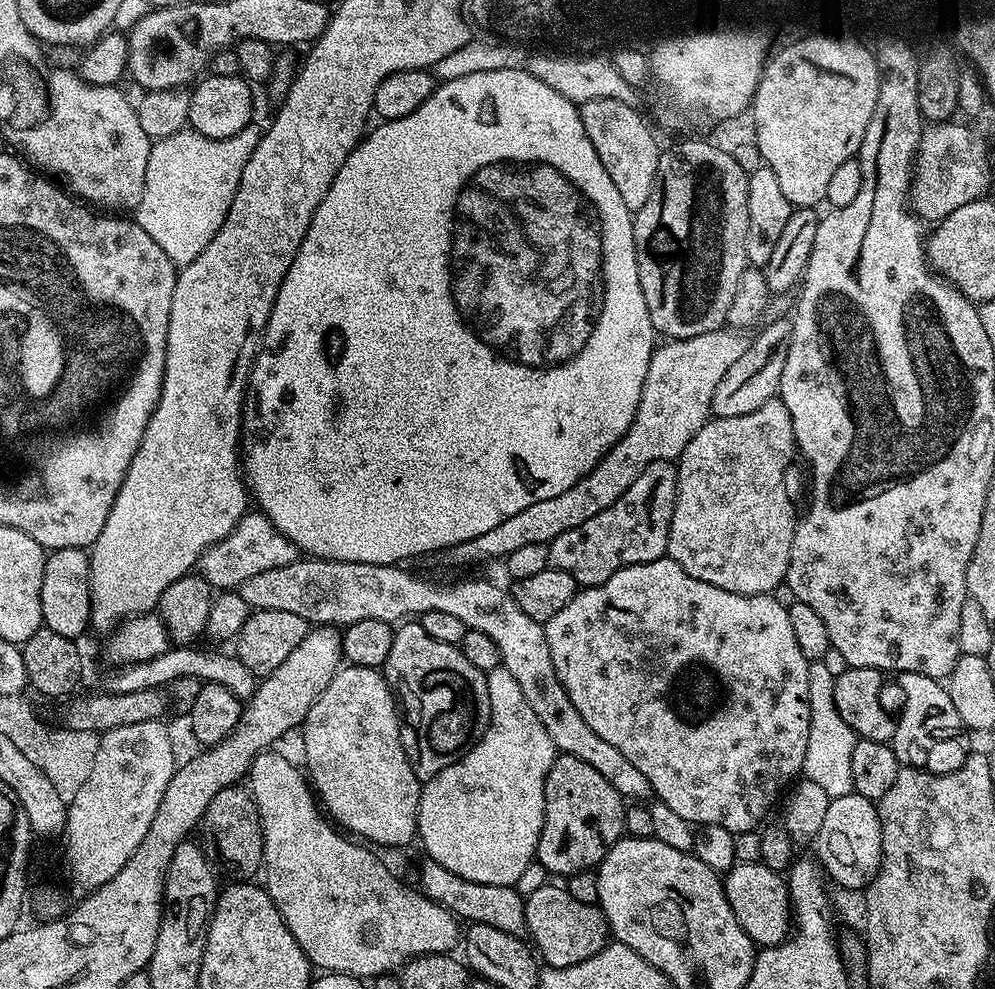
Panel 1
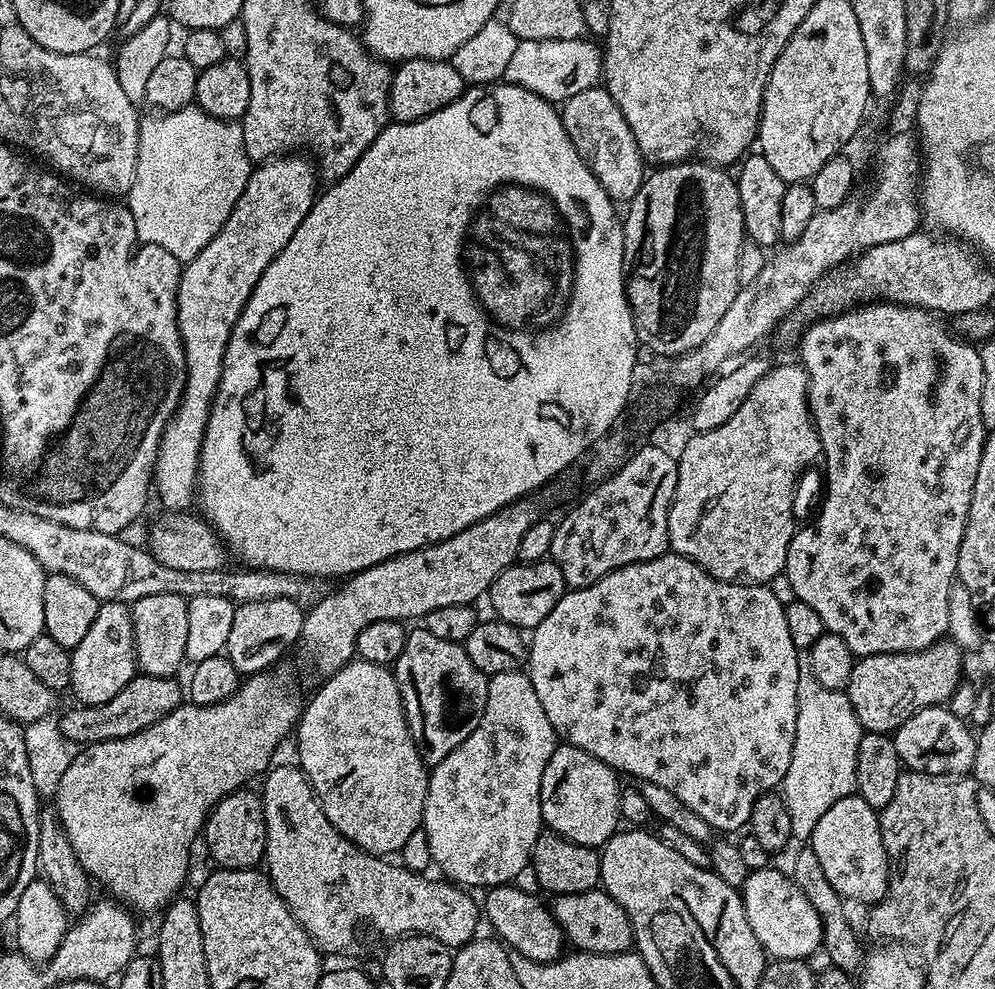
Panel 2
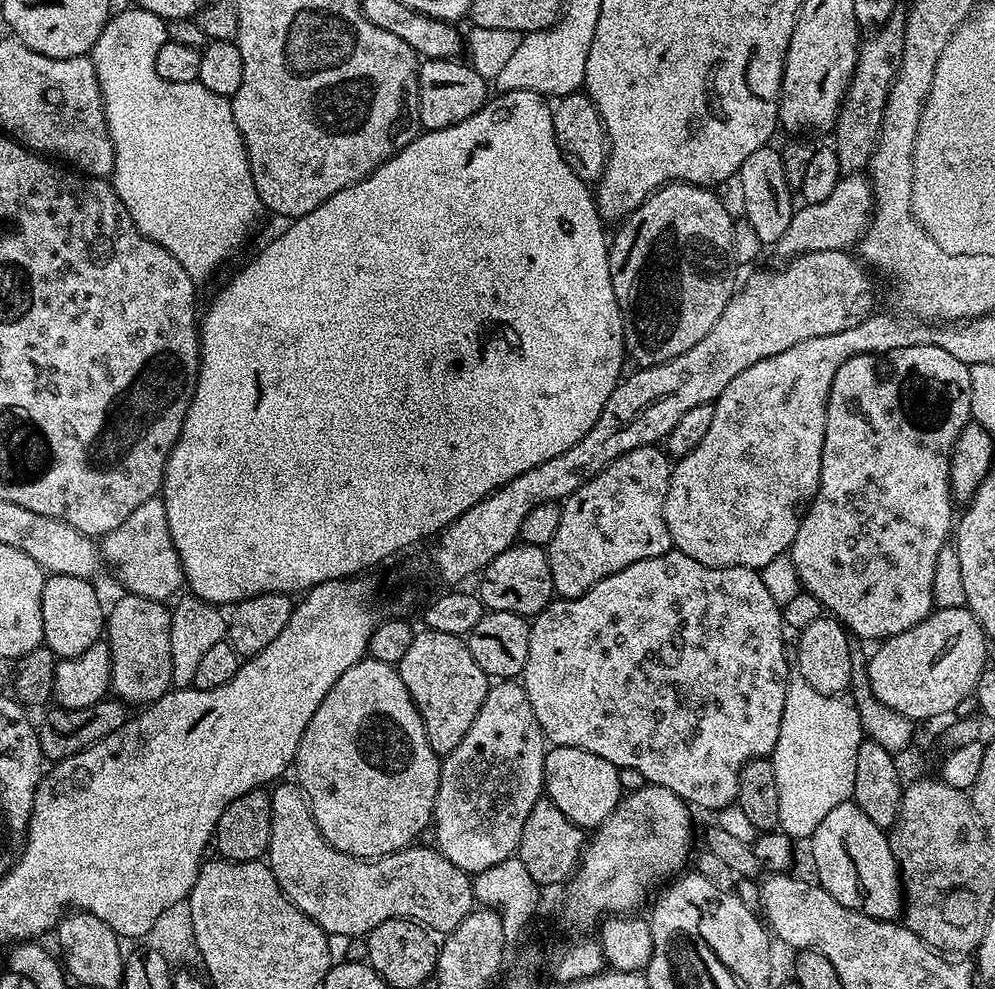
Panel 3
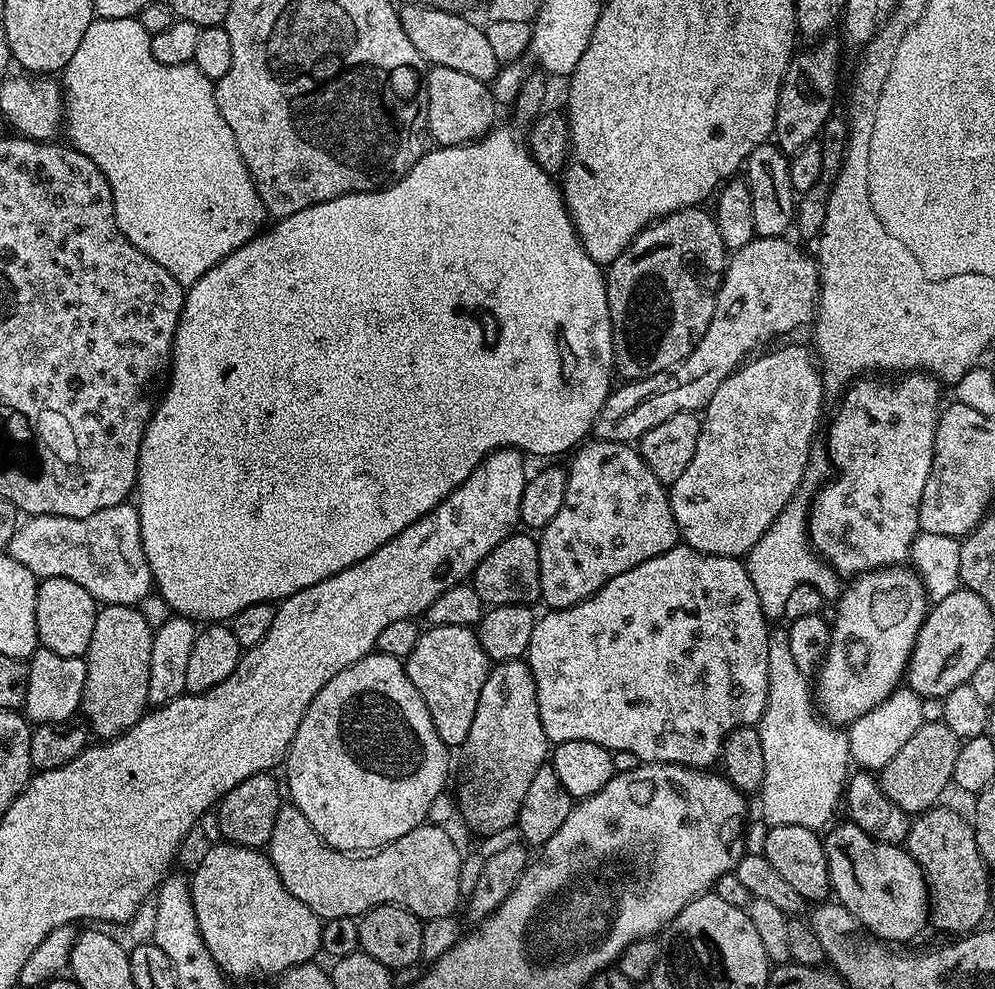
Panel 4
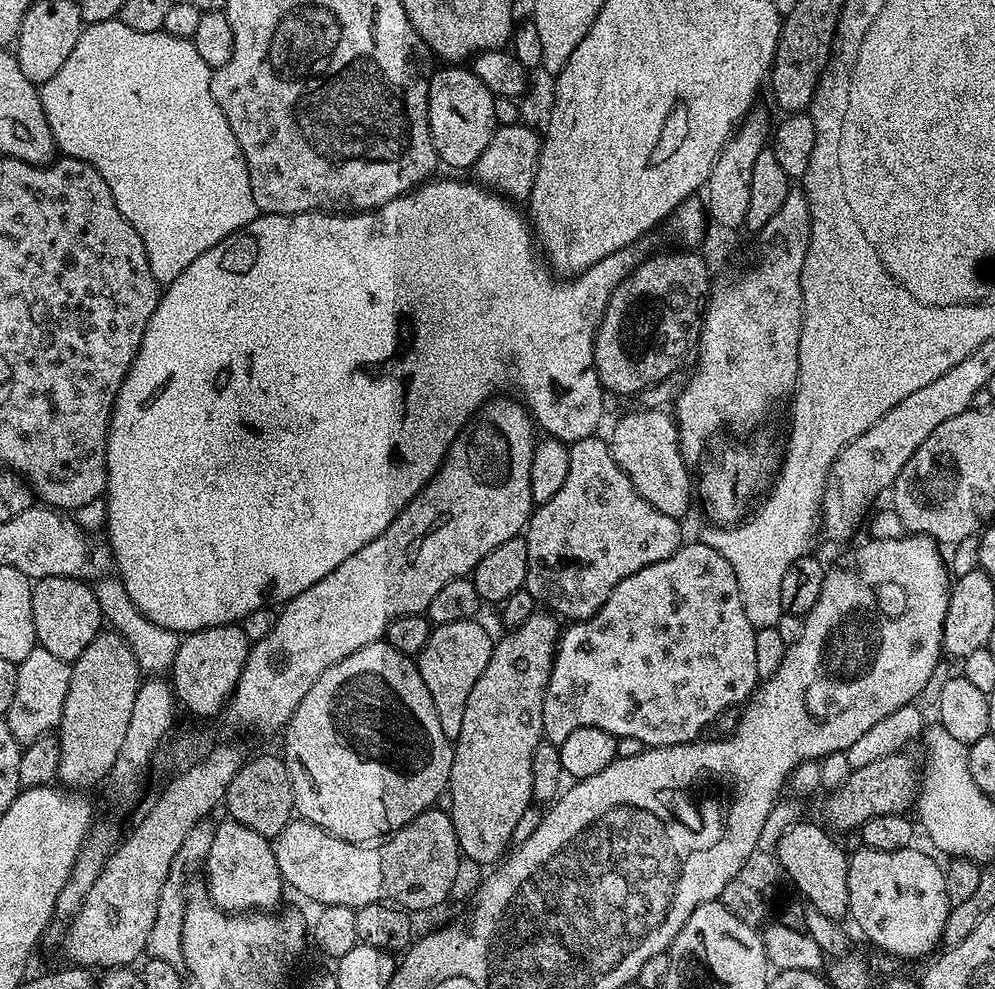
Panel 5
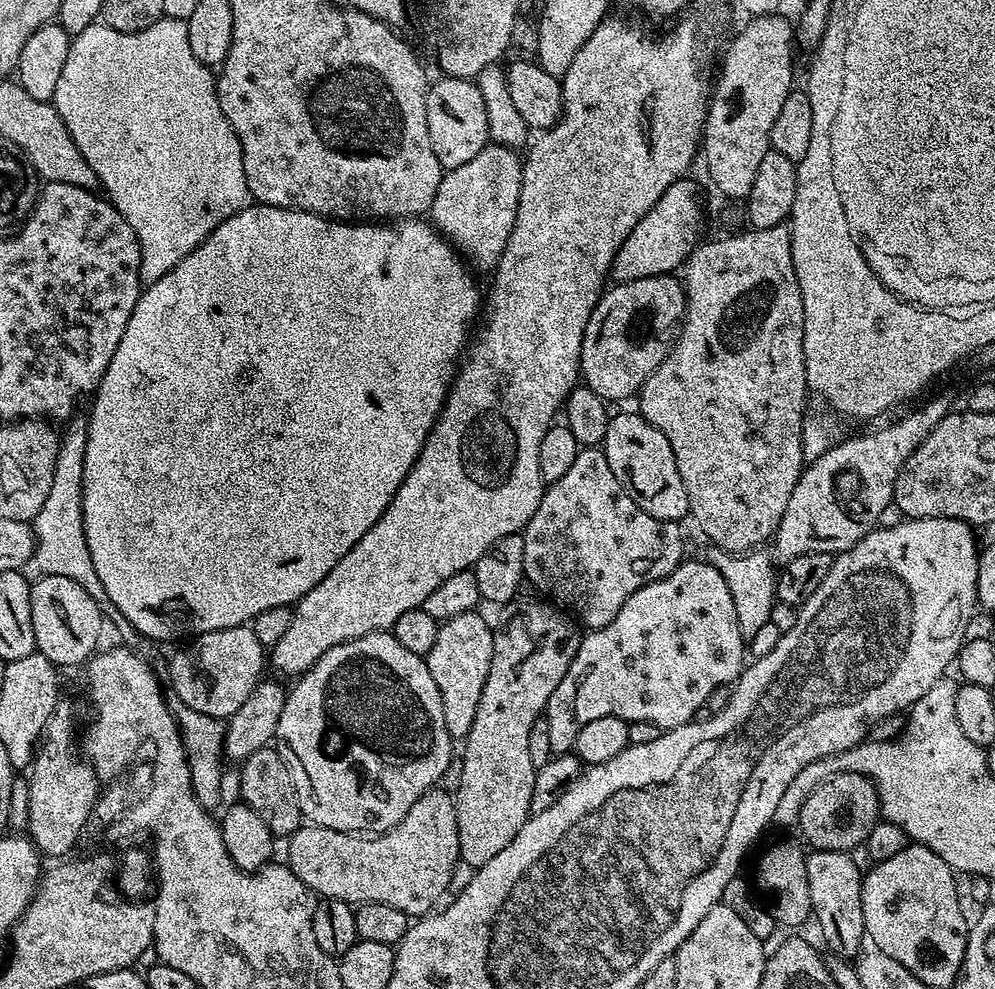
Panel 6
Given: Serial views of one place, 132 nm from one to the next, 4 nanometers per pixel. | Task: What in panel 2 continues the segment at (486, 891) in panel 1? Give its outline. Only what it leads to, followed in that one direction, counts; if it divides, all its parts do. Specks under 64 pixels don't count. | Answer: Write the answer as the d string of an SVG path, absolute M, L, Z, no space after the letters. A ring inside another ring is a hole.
M500 884L496 888L487 889L485 900L482 900L482 916L492 923L497 937L515 955L530 958L530 962L549 964L551 960L560 959L566 948L564 932L558 922L552 917L552 909L547 903L540 901L541 897L512 884Z

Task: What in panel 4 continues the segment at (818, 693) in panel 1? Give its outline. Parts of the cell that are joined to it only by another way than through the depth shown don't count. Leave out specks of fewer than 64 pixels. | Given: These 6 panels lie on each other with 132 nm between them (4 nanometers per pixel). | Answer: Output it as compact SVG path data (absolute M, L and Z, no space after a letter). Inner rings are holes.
M773 627L769 631L766 651L770 669L768 693L766 710L758 725L766 761L764 784L758 793L760 812L764 815L761 817L769 826L806 826L820 830L842 804L850 775L848 734L818 711L809 677L798 670L790 654L787 627Z

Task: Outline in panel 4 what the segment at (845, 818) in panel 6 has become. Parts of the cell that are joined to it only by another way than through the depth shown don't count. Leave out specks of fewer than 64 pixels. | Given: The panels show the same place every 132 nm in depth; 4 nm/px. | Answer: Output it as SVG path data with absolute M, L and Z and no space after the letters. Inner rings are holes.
M939 719L923 723L902 750L891 758L888 765L878 772L878 779L886 798L903 812L919 814L937 807L940 795L952 784L954 762L958 762L958 750L962 741Z

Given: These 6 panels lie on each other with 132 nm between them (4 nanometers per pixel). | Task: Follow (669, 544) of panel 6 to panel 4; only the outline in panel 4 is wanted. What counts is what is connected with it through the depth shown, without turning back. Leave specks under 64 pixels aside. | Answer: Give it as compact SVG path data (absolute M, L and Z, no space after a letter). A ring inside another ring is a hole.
M592 438L587 442L581 443L575 449L572 458L572 465L567 465L566 468L568 481L566 482L566 498L562 498L562 510L558 510L558 514L554 514L554 518L544 527L538 536L538 543L540 545L540 549L538 550L540 600L543 603L548 603L547 607L552 610L569 608L586 598L590 598L603 584L610 582L610 578L614 578L618 574L622 574L626 570L630 570L650 558L658 558L658 554L666 554L671 548L677 547L678 544L678 529L674 522L672 507L668 501L669 489L656 477L654 470L650 470L650 466L646 466L646 462L632 444L619 444L618 442Z

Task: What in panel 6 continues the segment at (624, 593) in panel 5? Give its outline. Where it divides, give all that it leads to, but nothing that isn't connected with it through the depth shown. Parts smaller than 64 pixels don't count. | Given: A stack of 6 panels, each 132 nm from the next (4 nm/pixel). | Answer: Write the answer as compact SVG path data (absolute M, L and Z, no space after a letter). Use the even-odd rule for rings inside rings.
M685 559L661 580L655 580L646 586L642 586L642 590L634 590L634 594L630 594L630 598L626 598L626 602L622 602L622 610L618 610L618 614L614 614L614 622L610 622L601 628L591 629L581 639L577 656L570 662L562 682L558 682L558 690L554 690L554 694L550 694L548 699L546 719L550 726L550 750L553 754L571 753L578 738L578 730L582 730L582 726L586 726L586 722L594 722L594 718L617 716L629 722L633 720L654 722L654 726L658 726L662 730L677 728L689 723L699 713L696 711L715 694L716 688L722 687L723 684L725 686L735 684L736 679L740 677L741 672L746 667L746 659L744 660L744 652L746 656L746 633L738 630L738 614L734 611L734 598L730 598L730 586L726 586L722 574L714 565L705 562L703 559L700 560Z

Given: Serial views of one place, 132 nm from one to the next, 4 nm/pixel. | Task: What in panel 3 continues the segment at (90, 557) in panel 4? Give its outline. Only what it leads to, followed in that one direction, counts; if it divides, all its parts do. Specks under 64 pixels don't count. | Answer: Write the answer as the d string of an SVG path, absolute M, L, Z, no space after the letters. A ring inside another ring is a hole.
M159 495L142 502L122 526L102 537L102 556L116 567L116 576L124 583L123 591L133 596L168 602L185 587L184 571L166 522L166 506Z

